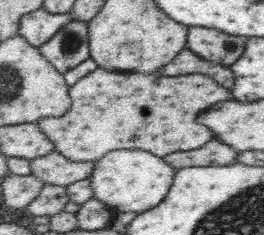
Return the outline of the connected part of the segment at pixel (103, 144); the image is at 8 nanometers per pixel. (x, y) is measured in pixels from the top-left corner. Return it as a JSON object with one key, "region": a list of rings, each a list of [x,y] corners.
{"region":[[[97,68],[85,80],[79,80],[71,90],[69,96],[73,100],[71,110],[61,118],[45,118],[39,120],[41,130],[47,134],[49,140],[55,144],[55,150],[65,156],[65,159],[85,162],[85,160],[99,160],[111,150],[123,148],[141,148],[153,152],[155,156],[167,156],[179,150],[195,150],[213,140],[211,132],[205,126],[197,124],[197,116],[207,110],[215,102],[233,100],[231,90],[219,86],[209,76],[157,76],[157,74],[119,74],[107,72]]]}

